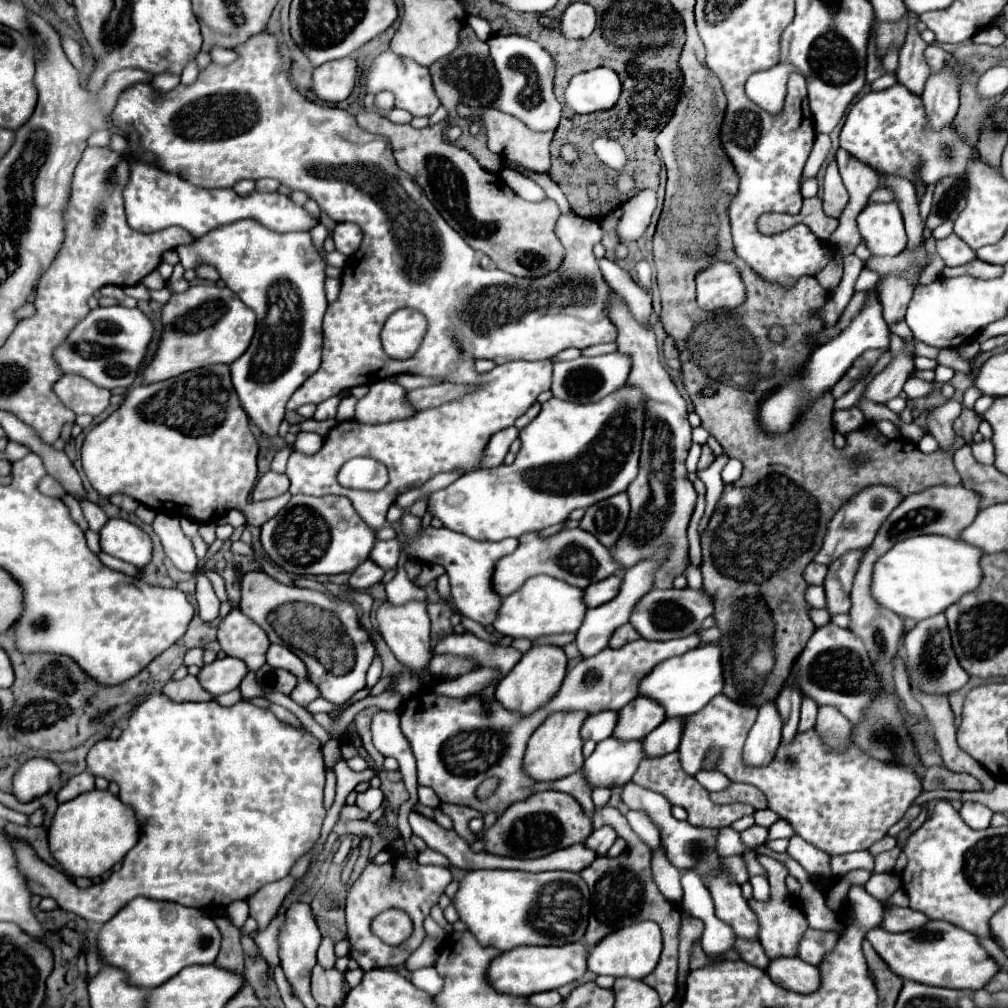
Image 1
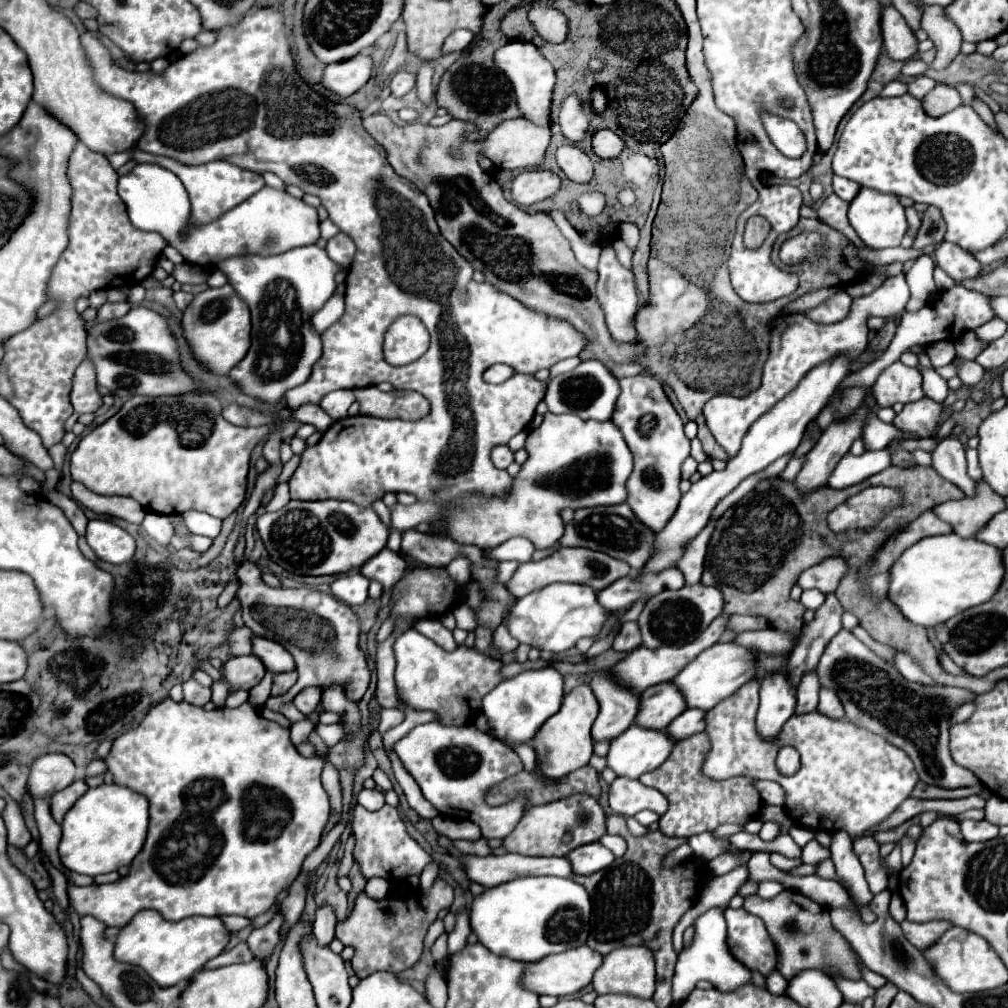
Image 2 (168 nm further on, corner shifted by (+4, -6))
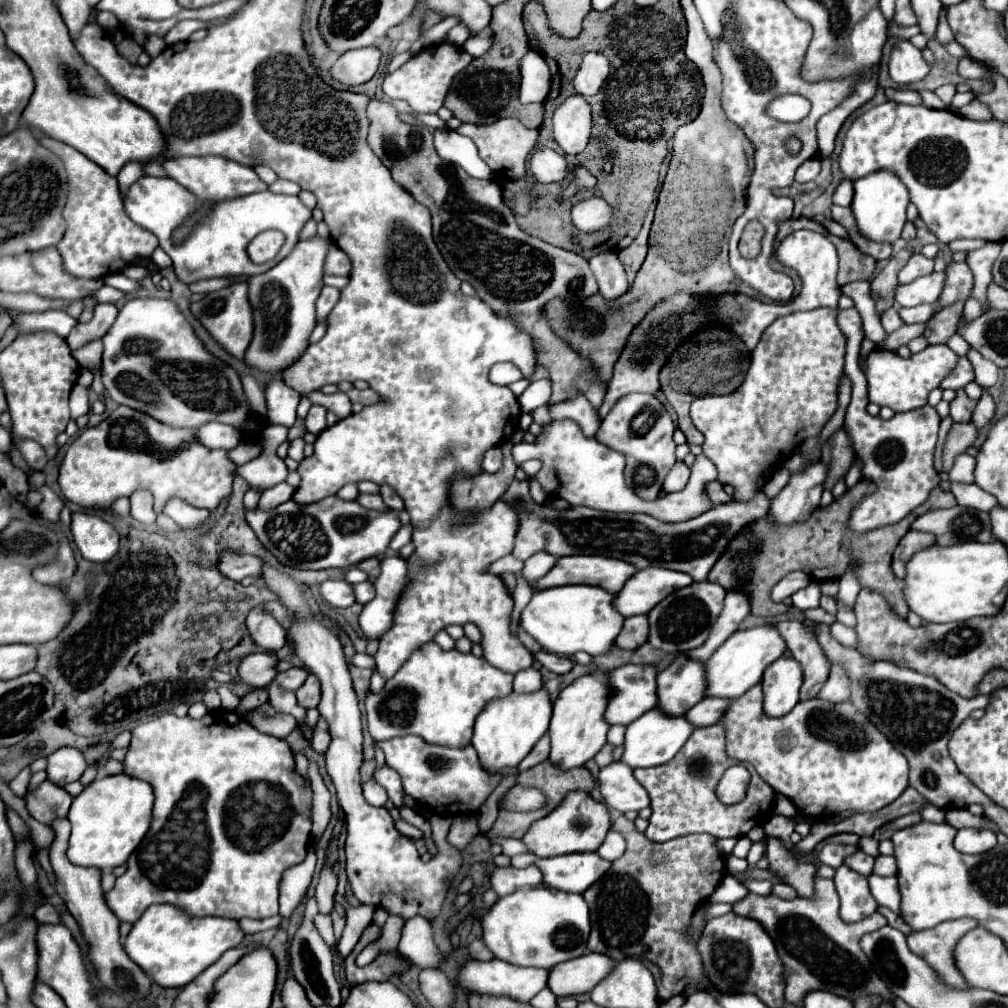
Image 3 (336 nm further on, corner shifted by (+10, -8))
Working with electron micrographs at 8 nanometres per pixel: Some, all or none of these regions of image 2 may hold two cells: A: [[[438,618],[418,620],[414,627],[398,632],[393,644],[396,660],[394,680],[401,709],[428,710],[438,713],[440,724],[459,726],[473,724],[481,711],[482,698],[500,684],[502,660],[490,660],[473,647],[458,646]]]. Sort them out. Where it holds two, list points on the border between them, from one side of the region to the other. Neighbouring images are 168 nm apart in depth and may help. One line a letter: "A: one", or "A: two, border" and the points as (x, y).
A: two, border (414, 627), (445, 650), (450, 651), (458, 647)

